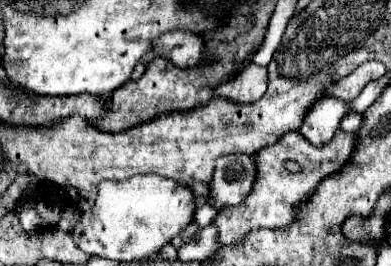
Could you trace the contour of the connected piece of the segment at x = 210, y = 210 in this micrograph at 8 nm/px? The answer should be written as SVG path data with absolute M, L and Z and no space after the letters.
M199 203L199 205L195 207L193 221L195 221L195 225L197 225L199 229L203 229L203 227L207 227L207 225L213 221L215 215L217 215L217 211L215 211L213 205L209 205L209 203Z

